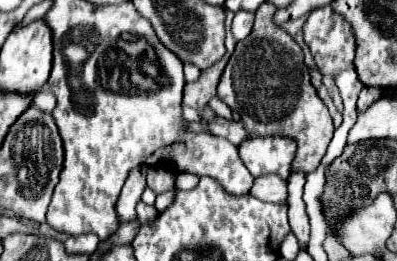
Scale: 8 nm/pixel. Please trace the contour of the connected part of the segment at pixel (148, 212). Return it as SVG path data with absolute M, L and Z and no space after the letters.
M140 202L140 204L136 206L136 210L138 210L138 220L140 220L140 224L148 224L148 222L154 222L154 220L158 218L158 210L156 210L154 206L146 206L144 202Z

